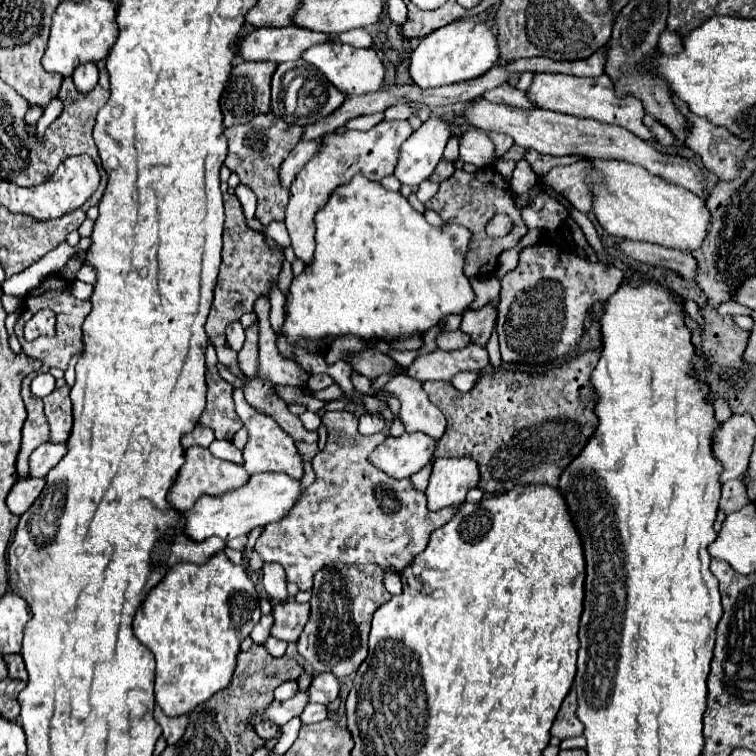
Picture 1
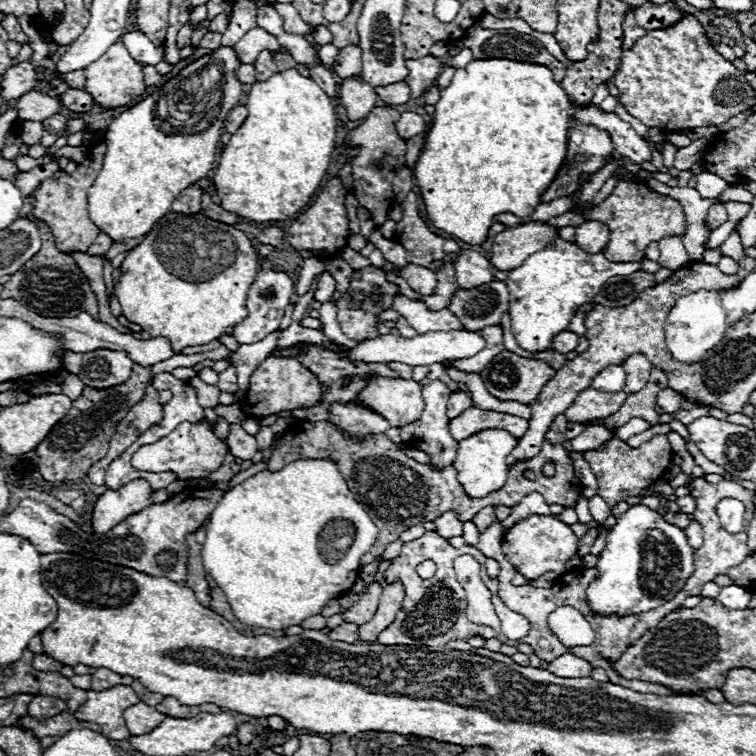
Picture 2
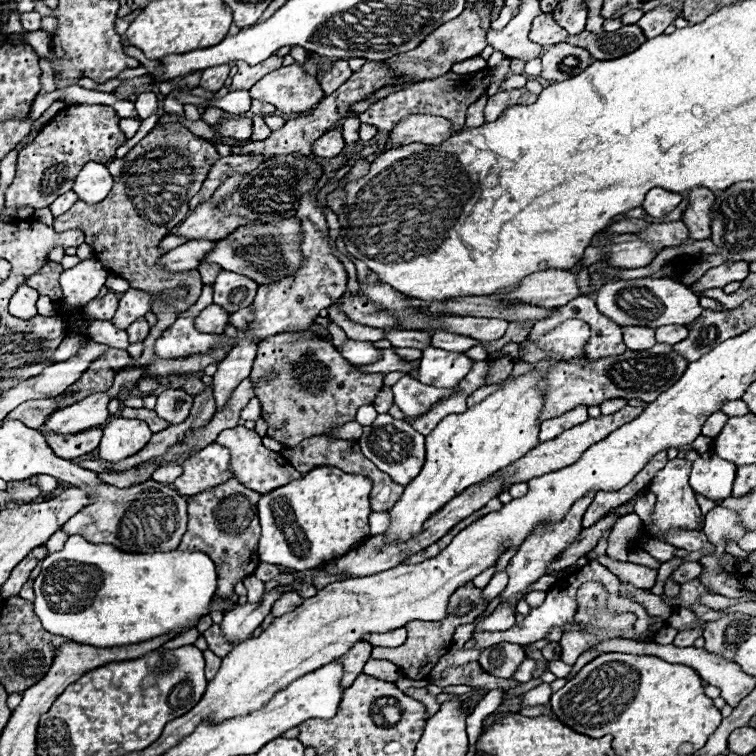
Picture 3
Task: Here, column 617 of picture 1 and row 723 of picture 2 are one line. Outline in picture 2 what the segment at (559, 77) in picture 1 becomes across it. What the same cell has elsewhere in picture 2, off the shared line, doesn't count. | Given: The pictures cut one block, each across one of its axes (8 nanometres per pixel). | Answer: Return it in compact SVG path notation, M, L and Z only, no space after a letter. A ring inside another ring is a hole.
M116 686L102 692L88 690L86 702L74 712L78 720L88 720L100 726L100 732L110 740L126 740L130 732L124 724L124 710L132 704L138 704L140 698L130 686Z

